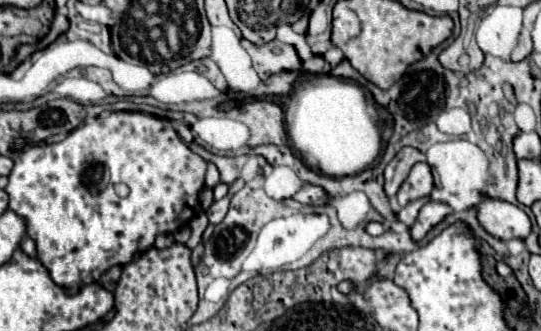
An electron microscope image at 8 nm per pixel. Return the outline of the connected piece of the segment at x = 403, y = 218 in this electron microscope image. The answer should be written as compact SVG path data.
M425 197L425 199L415 199L415 201L409 201L399 213L397 213L397 219L401 221L401 223L405 223L405 225L413 225L415 223L415 219L417 219L417 213L419 213L419 209L425 205L429 201L429 197Z

